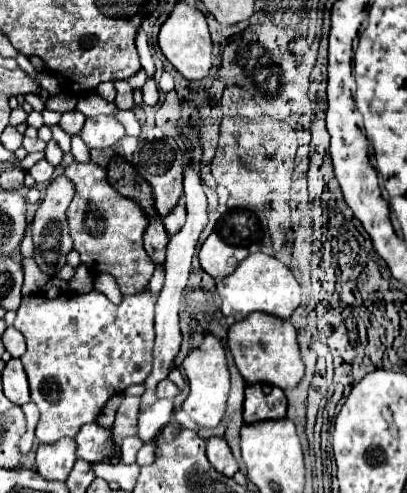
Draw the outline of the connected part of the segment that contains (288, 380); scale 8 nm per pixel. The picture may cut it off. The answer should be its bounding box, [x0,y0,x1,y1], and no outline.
[227,311,305,389]

